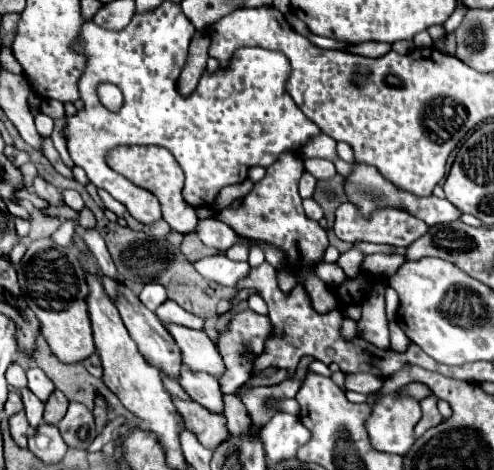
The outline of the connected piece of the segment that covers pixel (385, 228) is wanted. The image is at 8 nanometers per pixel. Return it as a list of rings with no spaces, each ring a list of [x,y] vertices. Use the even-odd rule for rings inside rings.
[[[346,201],[336,209],[336,221],[332,230],[338,239],[344,239],[344,241],[358,239],[358,241],[370,241],[370,243],[390,243],[396,247],[408,247],[428,231],[428,225],[422,219],[408,213],[404,207],[382,207],[382,209],[374,209],[370,217],[362,217],[362,213],[358,211],[358,205]]]

